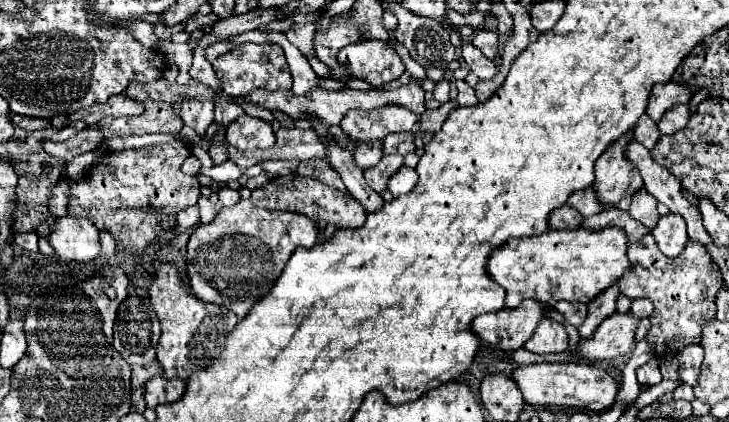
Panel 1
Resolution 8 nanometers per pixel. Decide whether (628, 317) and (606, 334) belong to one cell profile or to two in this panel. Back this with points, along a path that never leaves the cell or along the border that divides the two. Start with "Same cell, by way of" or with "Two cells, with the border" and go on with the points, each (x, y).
Same cell, by way of (604, 331)

